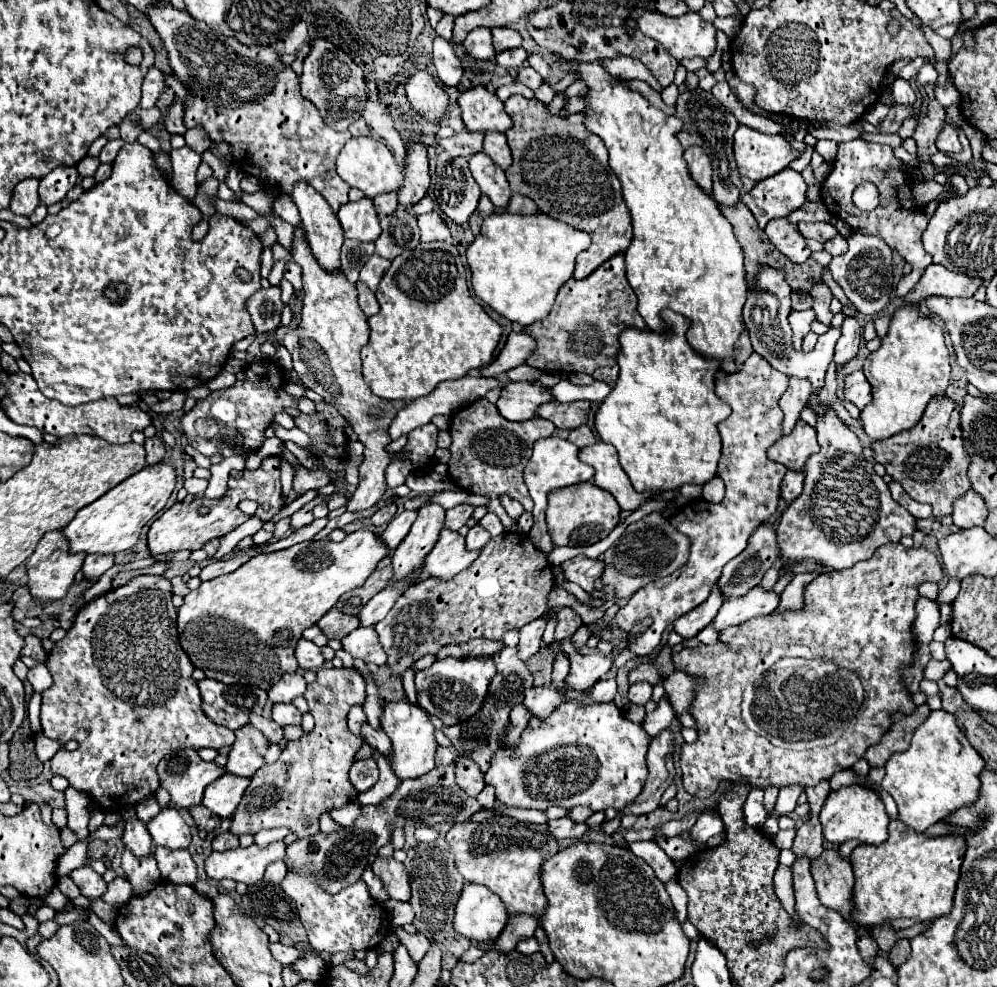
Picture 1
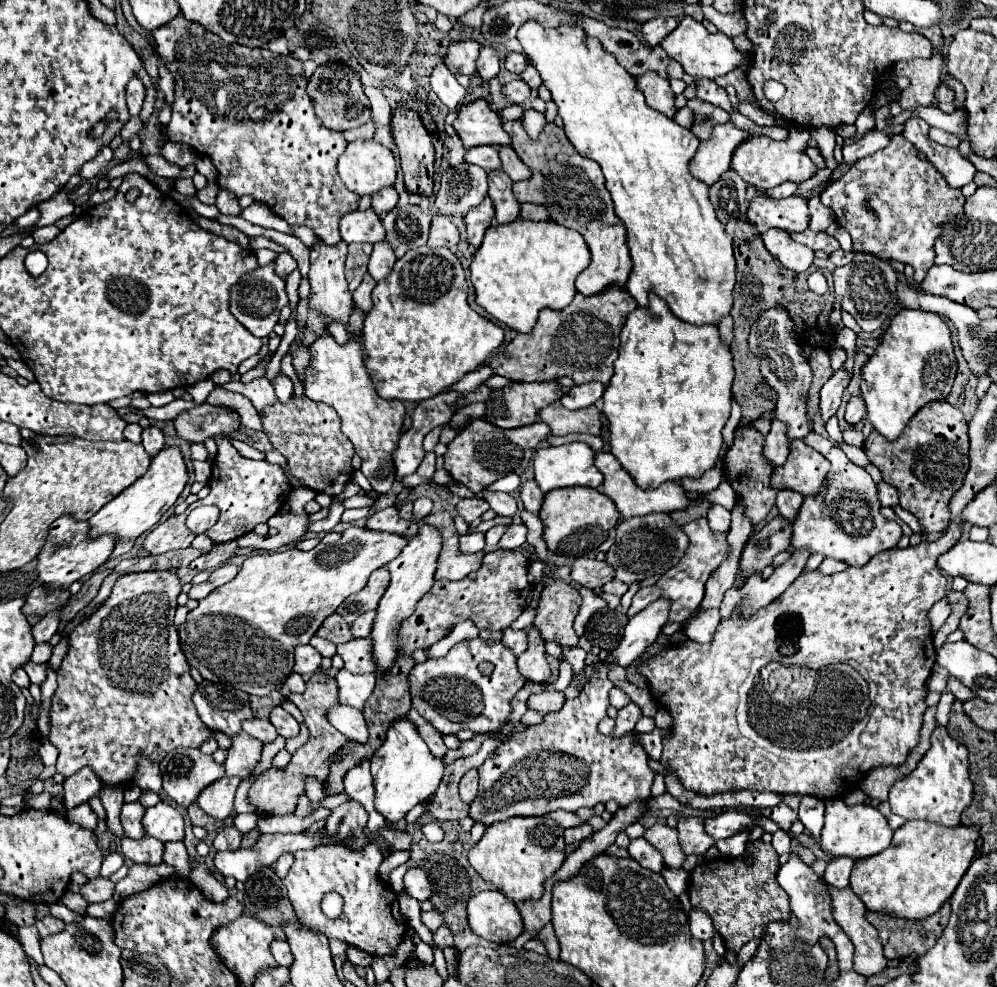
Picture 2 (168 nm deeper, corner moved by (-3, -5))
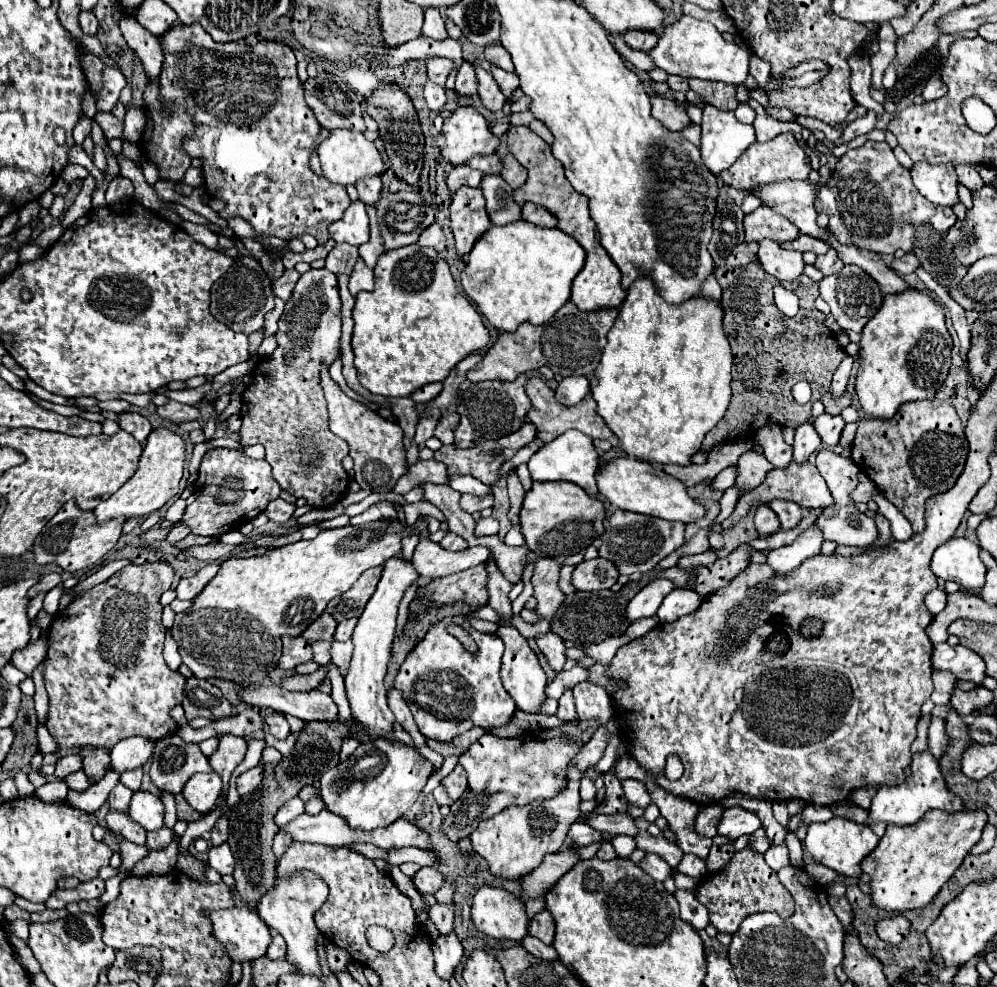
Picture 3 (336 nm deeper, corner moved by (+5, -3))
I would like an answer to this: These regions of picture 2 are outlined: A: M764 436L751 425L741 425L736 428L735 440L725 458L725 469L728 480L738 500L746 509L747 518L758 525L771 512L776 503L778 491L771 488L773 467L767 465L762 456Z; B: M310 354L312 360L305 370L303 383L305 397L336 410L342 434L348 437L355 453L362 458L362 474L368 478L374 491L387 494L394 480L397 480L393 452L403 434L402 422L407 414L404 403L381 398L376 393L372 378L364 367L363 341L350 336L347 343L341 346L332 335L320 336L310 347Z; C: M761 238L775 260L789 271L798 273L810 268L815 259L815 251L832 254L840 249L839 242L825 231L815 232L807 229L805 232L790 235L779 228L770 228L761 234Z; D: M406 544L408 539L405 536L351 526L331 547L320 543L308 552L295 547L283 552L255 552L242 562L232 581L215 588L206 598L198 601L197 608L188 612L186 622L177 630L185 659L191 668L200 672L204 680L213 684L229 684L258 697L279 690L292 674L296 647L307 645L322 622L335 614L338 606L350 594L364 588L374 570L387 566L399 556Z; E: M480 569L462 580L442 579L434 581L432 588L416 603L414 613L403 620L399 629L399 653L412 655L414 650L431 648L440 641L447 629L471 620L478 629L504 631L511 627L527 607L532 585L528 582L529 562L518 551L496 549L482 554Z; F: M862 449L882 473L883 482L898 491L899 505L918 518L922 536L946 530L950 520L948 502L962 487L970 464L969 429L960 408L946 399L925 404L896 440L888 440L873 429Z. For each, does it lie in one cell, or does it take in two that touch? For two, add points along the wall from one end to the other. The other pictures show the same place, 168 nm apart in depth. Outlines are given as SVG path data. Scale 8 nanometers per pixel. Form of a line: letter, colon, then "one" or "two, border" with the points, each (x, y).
A: one
B: one
C: two, border (790, 235), (794, 241), (802, 243), (814, 251)
D: one
E: one
F: one

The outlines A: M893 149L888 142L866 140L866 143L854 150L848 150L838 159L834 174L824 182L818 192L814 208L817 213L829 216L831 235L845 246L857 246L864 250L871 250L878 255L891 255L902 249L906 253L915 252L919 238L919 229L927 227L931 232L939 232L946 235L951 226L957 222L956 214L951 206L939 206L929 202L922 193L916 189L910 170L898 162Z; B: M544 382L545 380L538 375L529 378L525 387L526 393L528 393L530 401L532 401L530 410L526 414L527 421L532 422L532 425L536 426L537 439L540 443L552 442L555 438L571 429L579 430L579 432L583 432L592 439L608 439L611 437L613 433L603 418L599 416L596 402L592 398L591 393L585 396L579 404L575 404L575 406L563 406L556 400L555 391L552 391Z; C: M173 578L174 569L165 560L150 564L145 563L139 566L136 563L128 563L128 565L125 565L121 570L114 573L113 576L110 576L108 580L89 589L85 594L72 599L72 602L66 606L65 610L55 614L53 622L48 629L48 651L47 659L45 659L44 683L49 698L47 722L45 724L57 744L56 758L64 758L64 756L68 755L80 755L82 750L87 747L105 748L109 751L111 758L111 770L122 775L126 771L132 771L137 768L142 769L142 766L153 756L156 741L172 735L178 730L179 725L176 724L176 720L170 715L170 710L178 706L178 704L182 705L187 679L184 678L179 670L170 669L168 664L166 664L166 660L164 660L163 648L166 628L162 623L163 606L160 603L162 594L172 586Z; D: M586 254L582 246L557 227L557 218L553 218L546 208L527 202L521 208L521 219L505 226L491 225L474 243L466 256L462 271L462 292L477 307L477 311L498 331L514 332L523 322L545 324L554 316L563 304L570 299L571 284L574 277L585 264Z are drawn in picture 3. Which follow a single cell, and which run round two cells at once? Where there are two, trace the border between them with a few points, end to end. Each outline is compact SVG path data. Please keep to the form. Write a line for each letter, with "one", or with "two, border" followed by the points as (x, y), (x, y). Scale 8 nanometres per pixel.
A: one
B: one
C: two, border (154, 743), (148, 737), (133, 735), (120, 739), (111, 748), (111, 751)
D: two, border (521, 219), (523, 218), (538, 226), (556, 227)

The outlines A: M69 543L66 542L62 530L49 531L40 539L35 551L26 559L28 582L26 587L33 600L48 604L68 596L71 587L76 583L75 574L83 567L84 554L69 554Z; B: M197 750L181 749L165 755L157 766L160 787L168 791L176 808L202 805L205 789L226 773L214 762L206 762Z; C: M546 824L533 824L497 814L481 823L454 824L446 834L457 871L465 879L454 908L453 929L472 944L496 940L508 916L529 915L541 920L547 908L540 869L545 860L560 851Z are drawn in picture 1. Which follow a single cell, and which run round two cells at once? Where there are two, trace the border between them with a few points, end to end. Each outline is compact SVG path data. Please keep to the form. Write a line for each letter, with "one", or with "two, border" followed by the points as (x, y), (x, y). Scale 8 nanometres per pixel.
A: one
B: one
C: two, border (466, 882), (477, 883), (490, 890), (500, 899), (508, 915)

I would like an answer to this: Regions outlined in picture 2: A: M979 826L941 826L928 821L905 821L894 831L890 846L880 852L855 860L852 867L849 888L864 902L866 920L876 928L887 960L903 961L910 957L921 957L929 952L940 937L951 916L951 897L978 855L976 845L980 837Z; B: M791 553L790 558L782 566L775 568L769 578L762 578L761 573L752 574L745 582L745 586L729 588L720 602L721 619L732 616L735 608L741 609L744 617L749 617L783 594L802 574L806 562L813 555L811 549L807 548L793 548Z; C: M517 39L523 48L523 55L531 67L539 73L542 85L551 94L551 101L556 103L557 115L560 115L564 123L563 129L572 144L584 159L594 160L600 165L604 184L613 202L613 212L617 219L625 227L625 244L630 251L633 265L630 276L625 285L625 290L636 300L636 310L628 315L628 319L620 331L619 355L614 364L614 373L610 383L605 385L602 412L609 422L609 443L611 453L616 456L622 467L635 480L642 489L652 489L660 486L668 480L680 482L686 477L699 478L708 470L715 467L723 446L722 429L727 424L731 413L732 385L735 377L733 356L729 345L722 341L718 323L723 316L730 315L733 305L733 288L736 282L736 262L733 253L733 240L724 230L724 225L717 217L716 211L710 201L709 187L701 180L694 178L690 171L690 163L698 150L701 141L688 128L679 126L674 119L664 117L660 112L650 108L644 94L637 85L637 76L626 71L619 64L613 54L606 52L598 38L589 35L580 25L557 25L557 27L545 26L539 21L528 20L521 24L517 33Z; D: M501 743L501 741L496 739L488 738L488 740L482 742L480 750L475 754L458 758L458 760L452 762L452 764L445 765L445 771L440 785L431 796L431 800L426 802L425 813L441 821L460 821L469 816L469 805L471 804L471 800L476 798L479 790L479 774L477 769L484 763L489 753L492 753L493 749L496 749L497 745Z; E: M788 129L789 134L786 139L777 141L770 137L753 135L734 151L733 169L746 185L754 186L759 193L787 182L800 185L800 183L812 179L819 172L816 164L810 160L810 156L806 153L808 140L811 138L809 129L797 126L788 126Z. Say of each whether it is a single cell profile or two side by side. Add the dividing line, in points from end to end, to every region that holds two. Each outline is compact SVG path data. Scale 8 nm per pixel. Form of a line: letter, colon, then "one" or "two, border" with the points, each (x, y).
A: two, border (950, 899), (947, 899), (934, 913), (919, 919), (894, 916), (882, 910), (867, 910)
B: one
C: two, border (637, 306), (644, 306), (647, 303), (647, 295), (653, 291), (684, 321), (717, 325)
D: two, border (476, 769), (470, 769), (459, 780), (459, 797), (468, 805)
E: one

